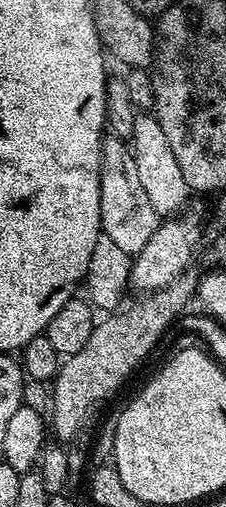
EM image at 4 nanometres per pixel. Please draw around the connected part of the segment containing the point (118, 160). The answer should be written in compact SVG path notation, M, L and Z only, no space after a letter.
M104 136L99 145L99 228L102 236L113 239L113 243L129 254L137 254L153 236L155 228L161 224L161 218L149 205L141 187L132 178L132 166L129 153L120 138Z

